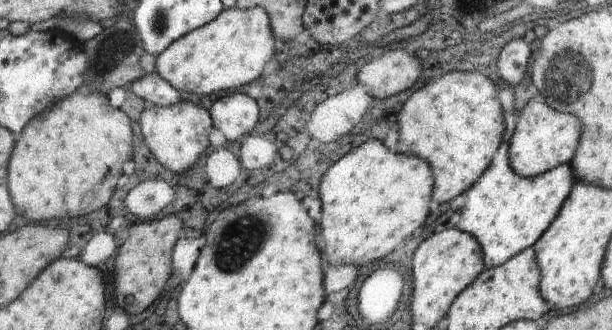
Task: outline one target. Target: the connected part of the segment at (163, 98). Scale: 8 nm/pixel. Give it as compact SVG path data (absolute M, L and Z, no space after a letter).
M144 73L130 83L132 92L158 106L172 106L182 101L182 94L158 73Z

